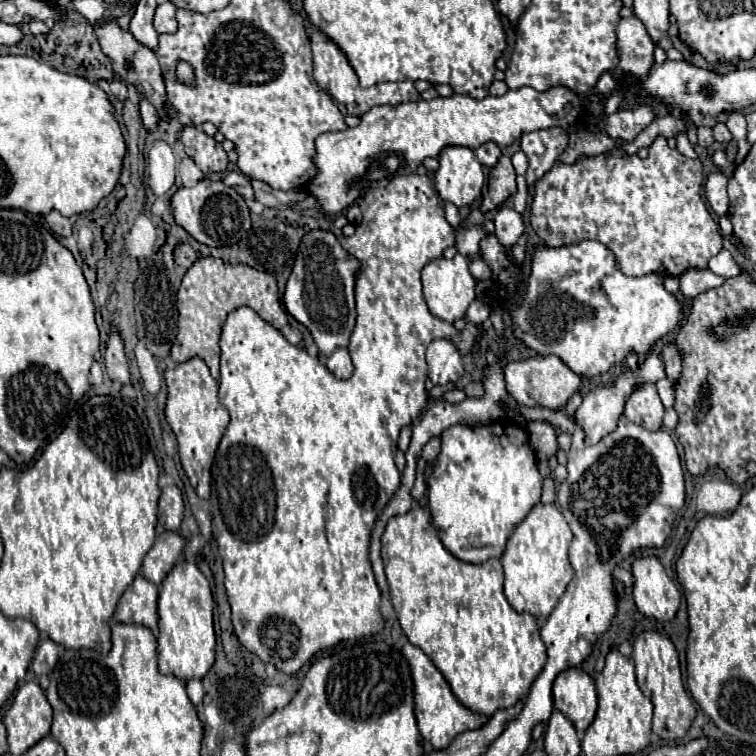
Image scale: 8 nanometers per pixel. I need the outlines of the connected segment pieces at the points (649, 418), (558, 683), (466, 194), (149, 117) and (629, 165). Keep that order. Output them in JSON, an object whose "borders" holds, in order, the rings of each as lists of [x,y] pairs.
{"borders":[[[[640,384],[632,394],[626,398],[624,416],[646,430],[660,430],[664,406],[656,392],[656,384]]],[[[568,668],[554,680],[554,706],[574,722],[580,734],[594,720],[596,698],[592,676],[580,668]]],[[[446,146],[440,156],[438,156],[438,170],[434,176],[434,186],[440,194],[442,200],[460,206],[468,206],[472,204],[480,192],[482,192],[482,184],[484,184],[484,172],[482,172],[482,164],[478,162],[478,158],[474,156],[474,152],[466,146]]],[[[140,96],[140,114],[142,114],[142,122],[148,130],[154,130],[156,128],[156,122],[158,122],[158,116],[156,116],[156,108],[148,102],[146,96]]],[[[658,136],[650,148],[648,148],[648,158],[642,160],[638,158],[638,154],[632,156],[612,156],[608,154],[598,154],[598,156],[582,156],[580,160],[576,160],[574,164],[562,164],[556,162],[536,184],[534,184],[534,198],[532,198],[532,206],[530,206],[530,224],[534,228],[534,232],[548,244],[548,246],[562,246],[562,244],[576,244],[582,240],[598,240],[602,244],[606,244],[618,258],[618,266],[624,274],[628,276],[644,276],[650,272],[656,274],[664,274],[664,276],[680,276],[690,268],[708,268],[708,260],[712,256],[716,256],[722,250],[722,236],[718,230],[718,224],[712,220],[706,204],[702,202],[700,190],[702,190],[702,162],[690,160],[686,156],[682,156],[678,150],[668,148],[668,142],[664,136]]]]}

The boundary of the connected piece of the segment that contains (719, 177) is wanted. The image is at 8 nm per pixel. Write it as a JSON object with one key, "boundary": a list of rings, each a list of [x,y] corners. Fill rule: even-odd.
{"boundary":[[[712,172],[706,178],[704,190],[706,190],[706,200],[712,206],[712,210],[718,216],[724,216],[728,212],[728,194],[726,194],[726,184],[728,178],[722,172]]]}

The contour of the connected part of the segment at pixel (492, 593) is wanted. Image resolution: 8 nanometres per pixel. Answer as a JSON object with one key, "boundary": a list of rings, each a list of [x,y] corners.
{"boundary":[[[414,504],[406,514],[392,516],[380,538],[382,562],[388,576],[392,606],[398,614],[406,638],[424,650],[436,668],[448,680],[454,696],[468,710],[492,716],[496,710],[510,708],[528,696],[528,690],[546,662],[546,648],[540,640],[536,618],[526,612],[516,612],[504,596],[504,572],[498,558],[482,564],[470,564],[454,558],[440,542],[428,510]]]}

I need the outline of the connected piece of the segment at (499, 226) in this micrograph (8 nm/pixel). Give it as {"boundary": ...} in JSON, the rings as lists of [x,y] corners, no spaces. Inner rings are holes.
{"boundary":[[[502,206],[494,218],[496,236],[502,246],[514,246],[524,232],[524,218],[514,208]]]}

